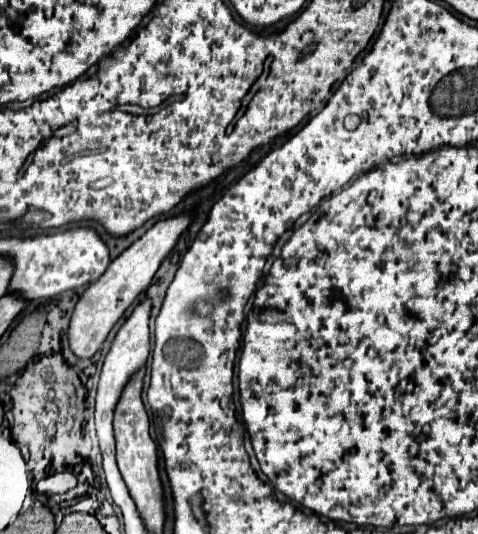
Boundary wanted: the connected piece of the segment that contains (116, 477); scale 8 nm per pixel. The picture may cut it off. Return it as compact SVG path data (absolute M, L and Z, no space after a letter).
M142 300L132 316L128 316L128 320L122 324L122 328L118 330L104 366L102 366L102 374L100 374L100 384L98 384L98 396L96 396L96 432L98 432L98 440L100 440L100 452L104 458L104 472L106 472L106 482L112 494L112 500L120 506L134 506L134 500L128 494L128 488L120 476L120 470L116 466L116 456L114 456L114 428L112 428L112 420L114 420L114 408L118 404L118 396L122 396L126 384L130 382L130 378L134 376L134 372L138 372L150 354L150 332L148 332L148 320L150 320L150 300Z

